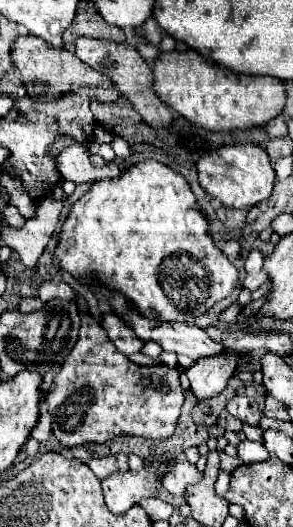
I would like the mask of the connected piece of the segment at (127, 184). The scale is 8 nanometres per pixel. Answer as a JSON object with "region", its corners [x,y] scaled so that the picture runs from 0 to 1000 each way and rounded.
{"region":[[[485,306],[403,340],[334,343],[273,374],[225,412],[191,465],[198,507],[232,514],[294,545],[362,545],[430,564],[491,602],[532,609],[655,609],[703,594],[737,571],[778,564],[812,537],[812,510],[730,469],[710,446],[710,419],[676,397],[635,340],[539,306]]]}

